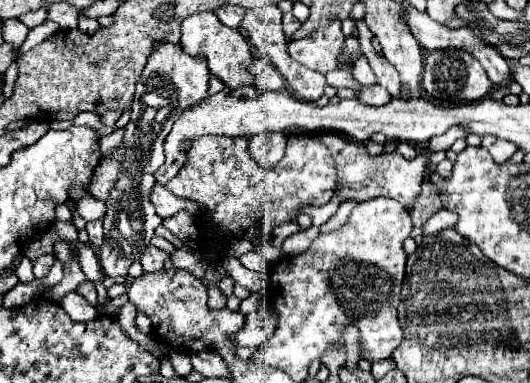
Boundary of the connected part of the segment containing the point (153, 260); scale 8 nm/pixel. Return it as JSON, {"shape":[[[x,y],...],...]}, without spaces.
{"shape":[[[149,245],[149,247],[143,251],[143,255],[141,255],[139,261],[141,261],[143,269],[151,273],[151,271],[159,271],[159,269],[163,269],[165,259],[167,259],[167,253],[165,253],[165,251],[161,251],[161,249]]]}

